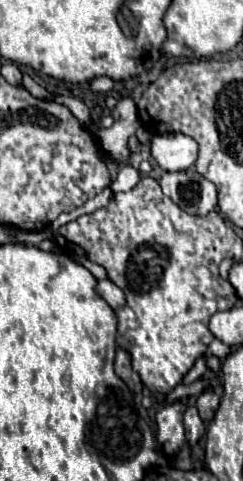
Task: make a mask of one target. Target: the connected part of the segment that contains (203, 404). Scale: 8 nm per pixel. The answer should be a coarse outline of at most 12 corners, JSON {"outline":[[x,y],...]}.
{"outline":[[204,391],[198,401],[198,413],[210,421],[218,409],[220,397]]}

